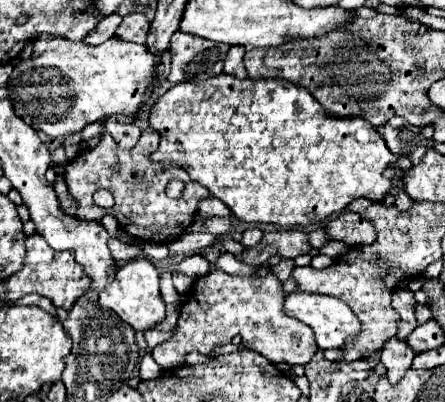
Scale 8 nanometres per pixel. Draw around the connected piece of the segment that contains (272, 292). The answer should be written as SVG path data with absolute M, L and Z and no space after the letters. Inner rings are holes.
M208 247L204 257L210 261L210 271L208 275L198 277L190 295L184 297L174 337L152 349L152 357L162 369L184 365L184 355L190 351L210 353L218 345L230 343L234 335L242 335L246 349L260 353L272 363L284 361L294 367L306 365L314 357L318 351L314 333L308 325L284 315L284 291L282 283L274 275L268 273L266 277L234 277L214 269L214 261L220 257L220 253L212 247Z

